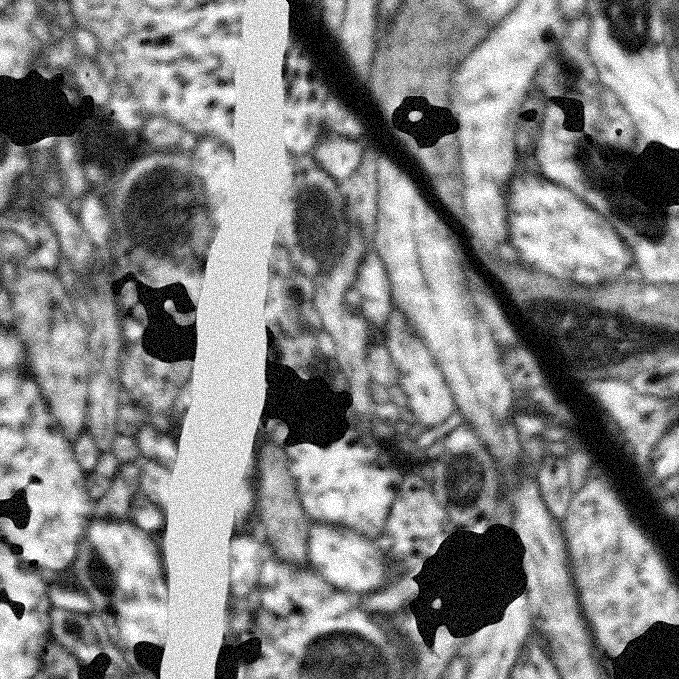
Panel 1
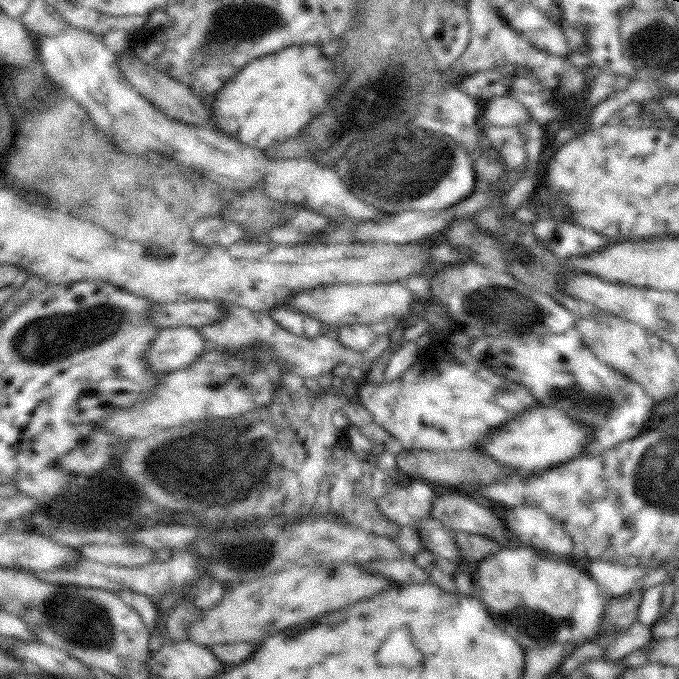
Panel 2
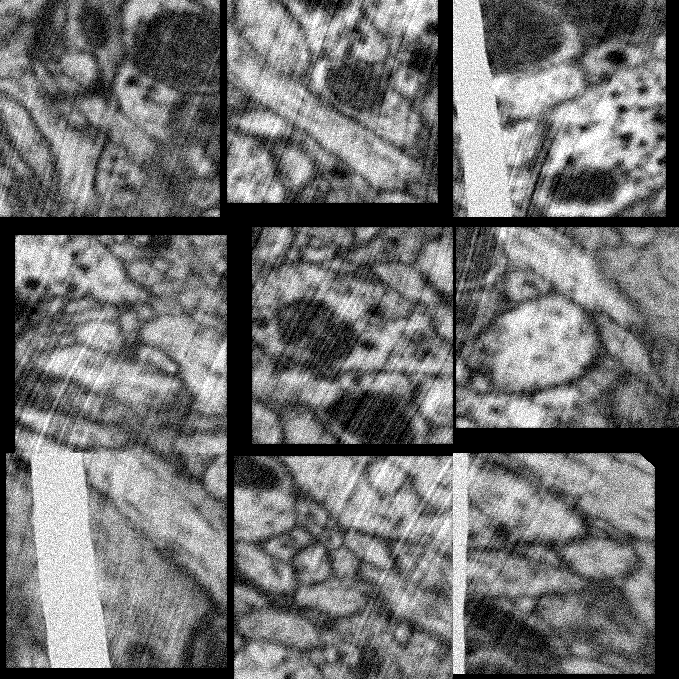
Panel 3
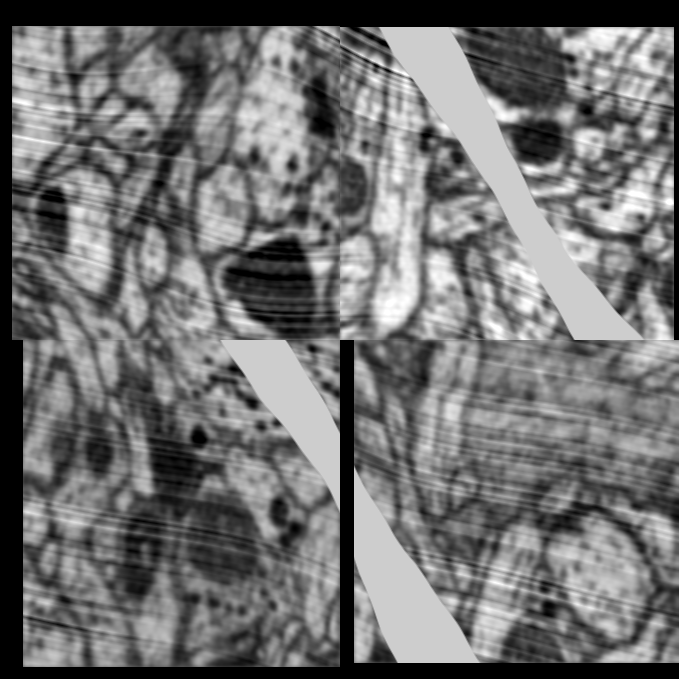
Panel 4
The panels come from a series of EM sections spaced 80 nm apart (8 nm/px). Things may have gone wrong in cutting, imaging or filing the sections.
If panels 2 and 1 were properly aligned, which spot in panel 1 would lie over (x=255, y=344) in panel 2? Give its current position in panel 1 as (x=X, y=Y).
(x=333, y=226)

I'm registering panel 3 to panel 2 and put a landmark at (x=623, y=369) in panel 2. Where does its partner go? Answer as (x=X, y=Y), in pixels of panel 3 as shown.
(x=333, y=438)

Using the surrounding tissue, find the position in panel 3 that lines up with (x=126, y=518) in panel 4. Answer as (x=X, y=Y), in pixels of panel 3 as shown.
(x=573, y=642)

